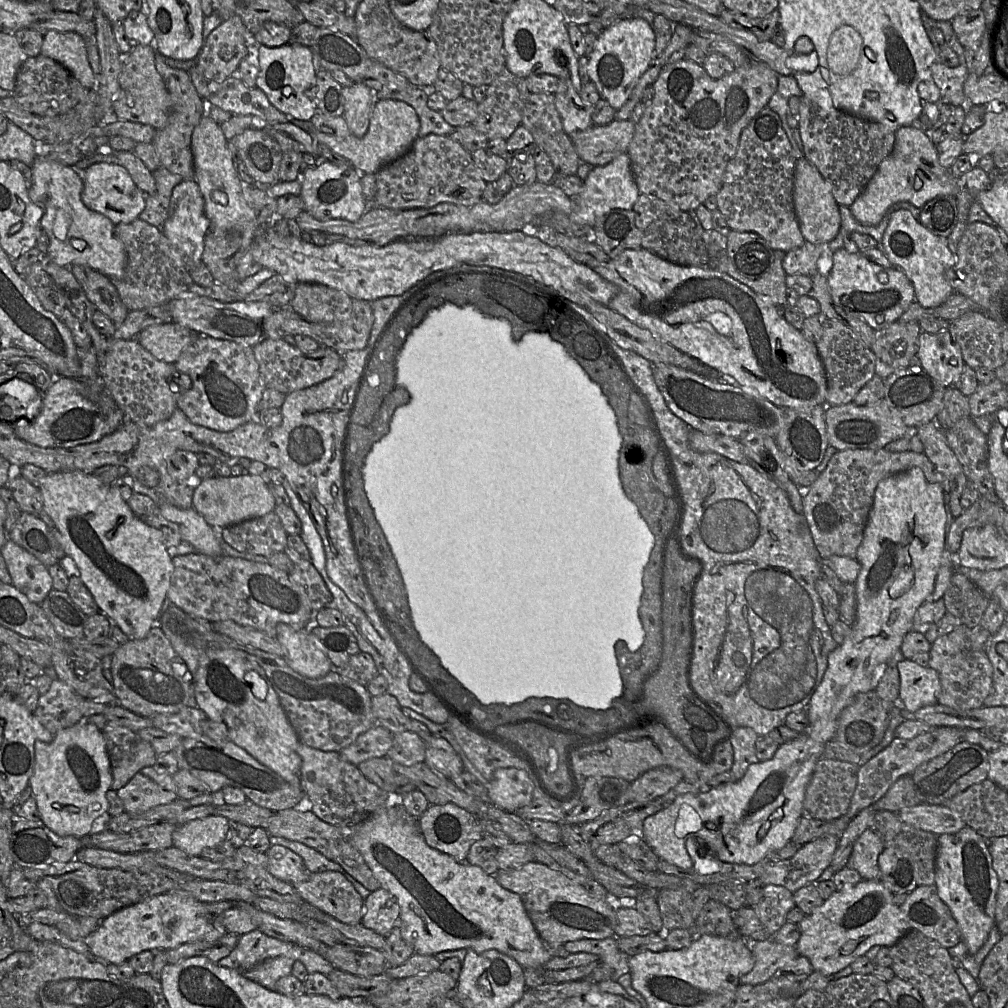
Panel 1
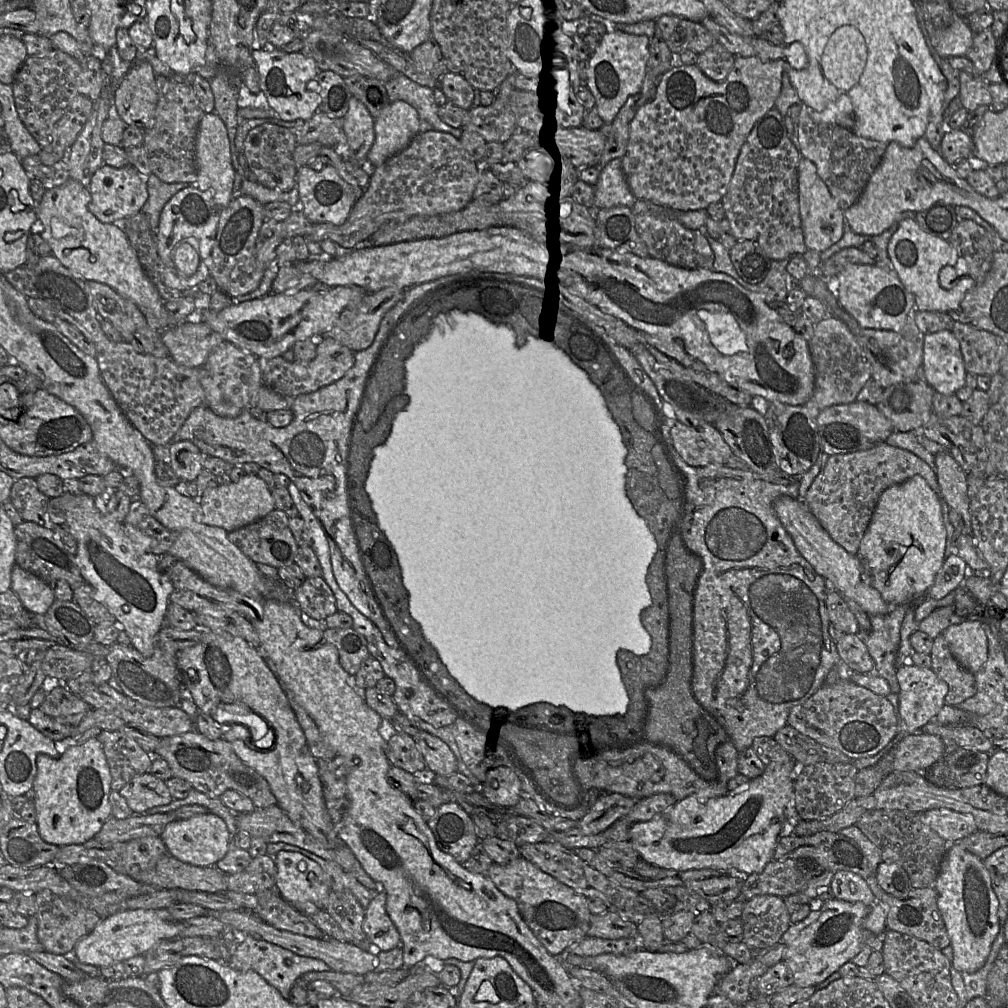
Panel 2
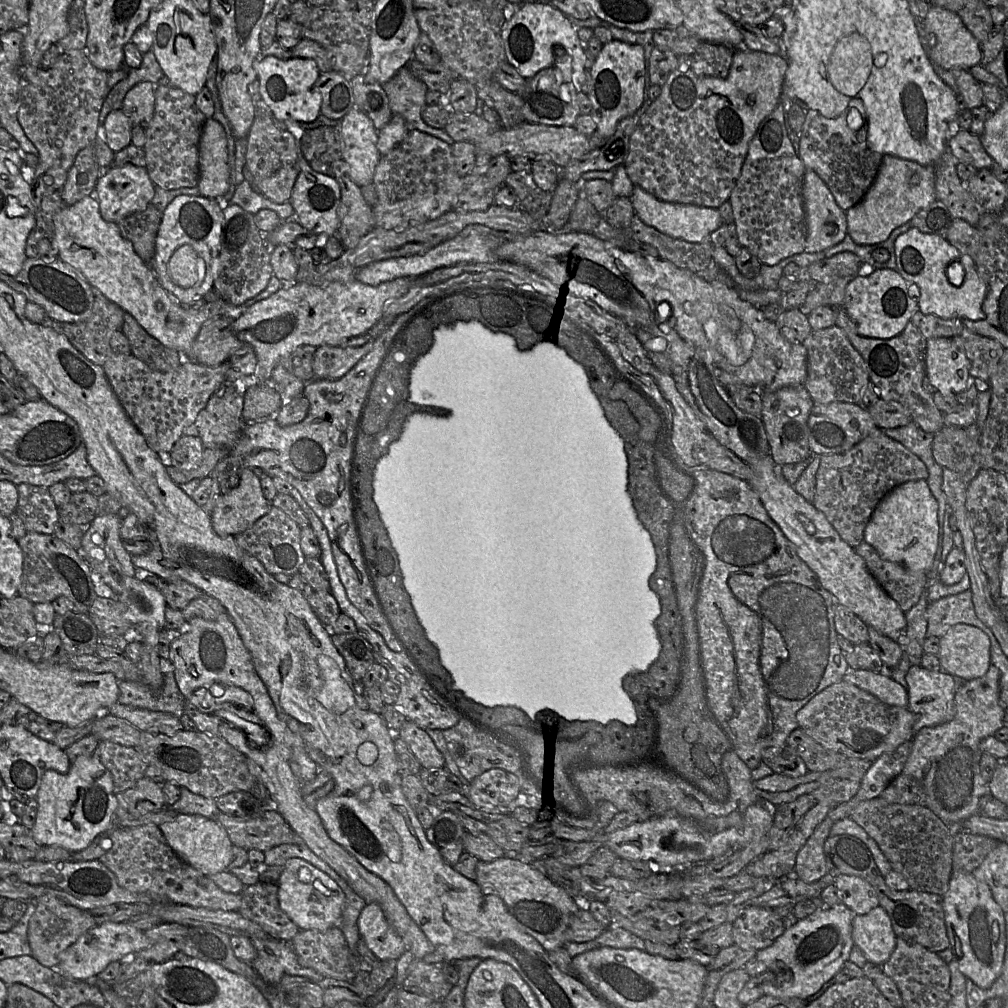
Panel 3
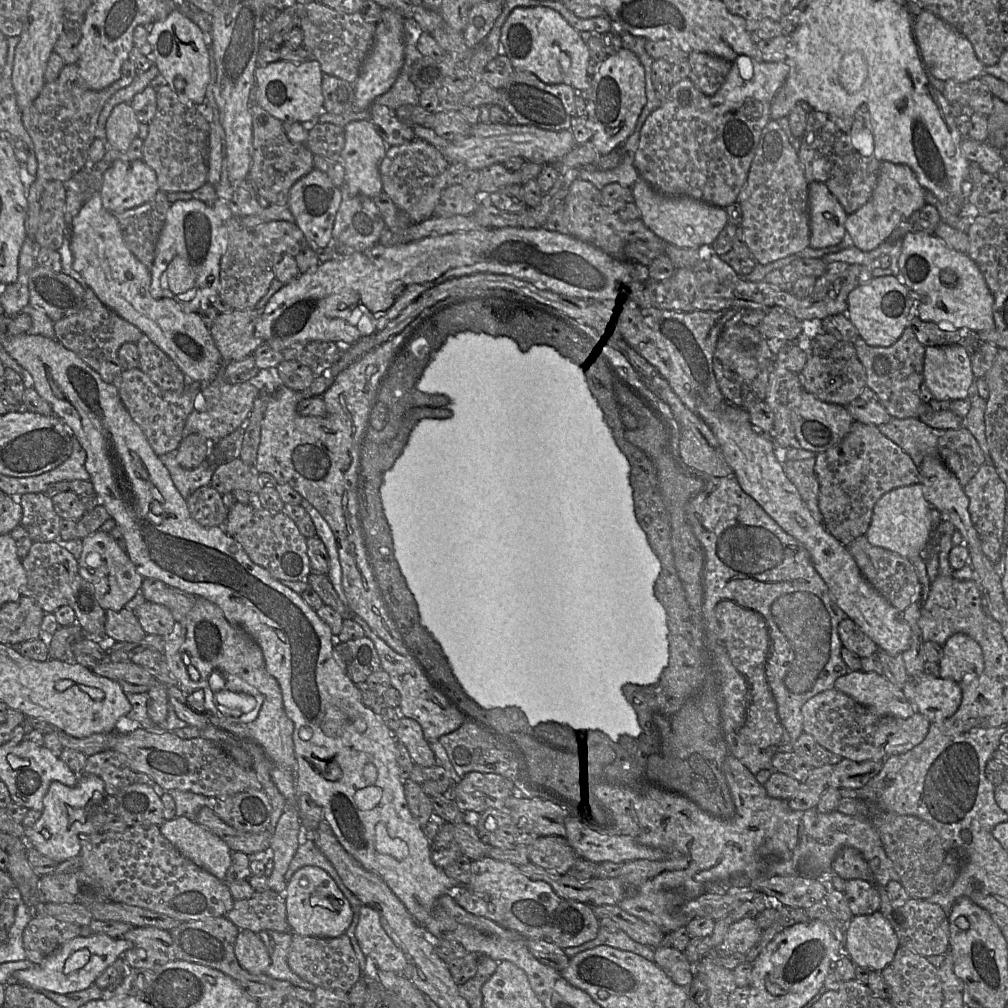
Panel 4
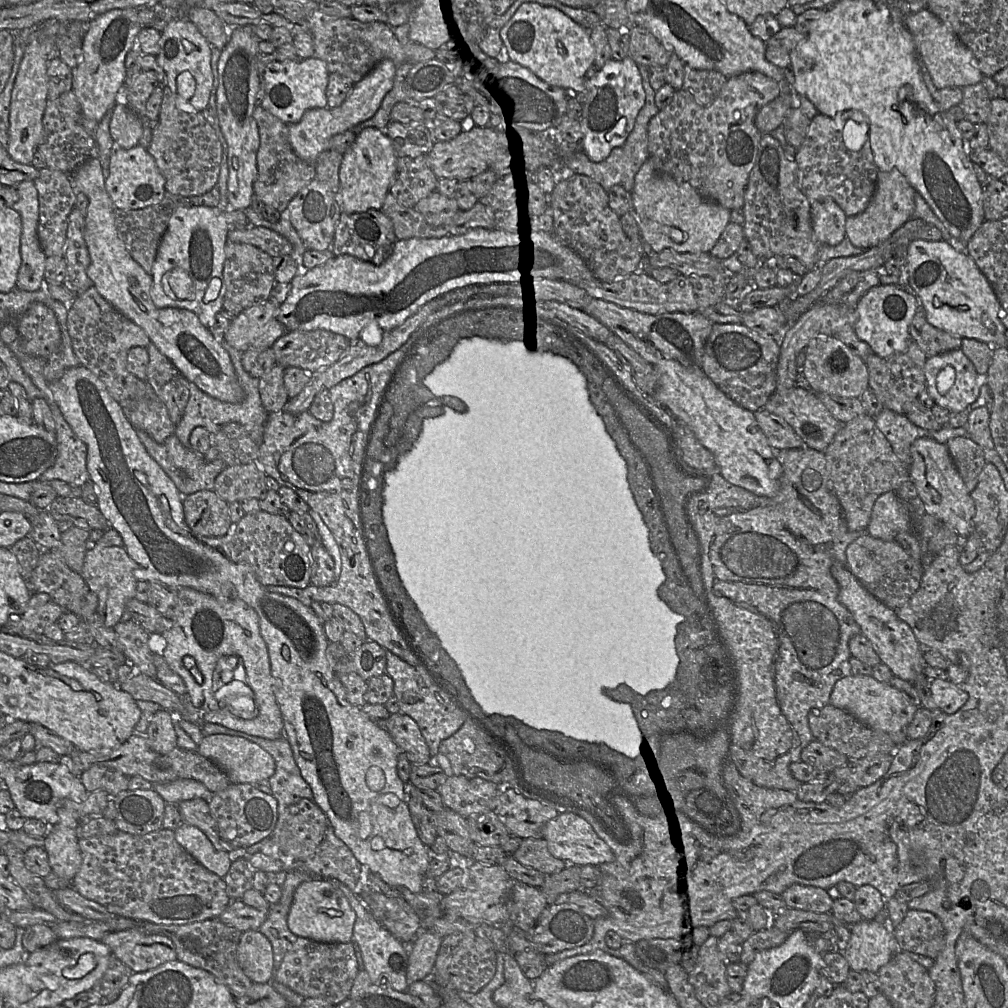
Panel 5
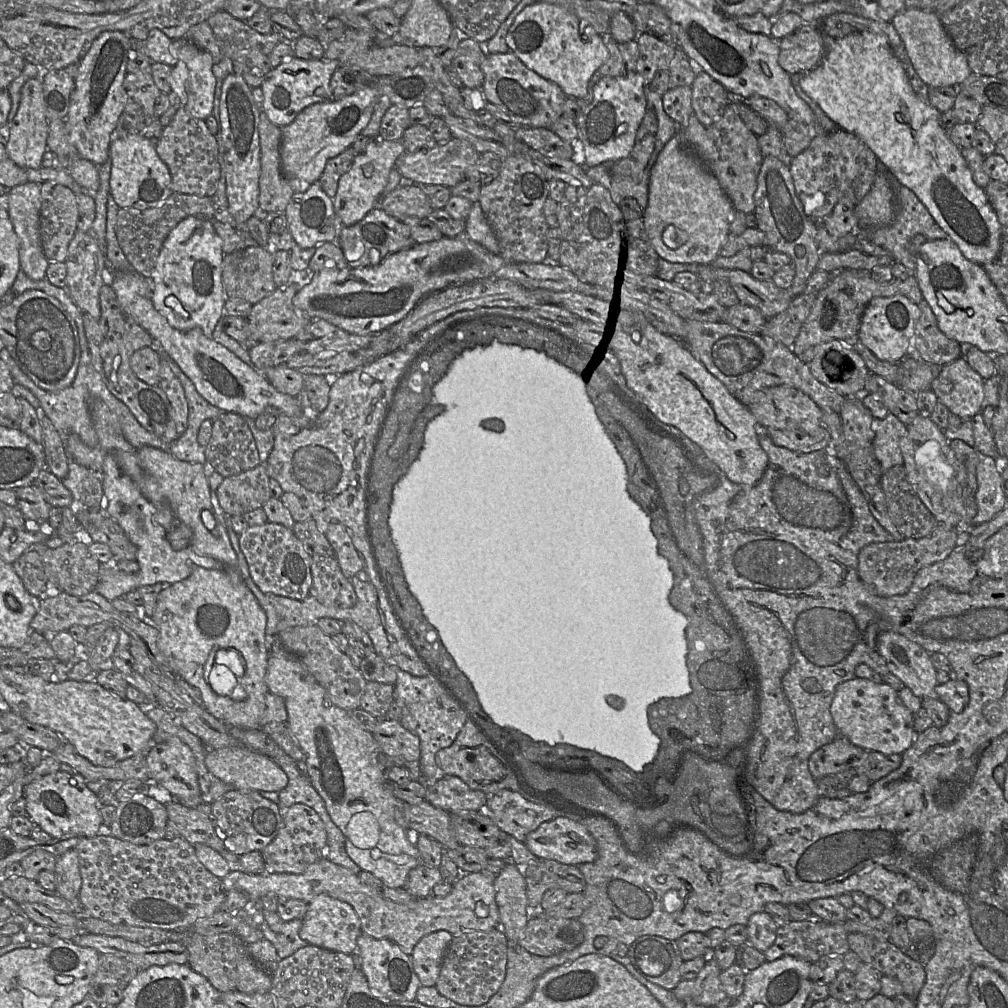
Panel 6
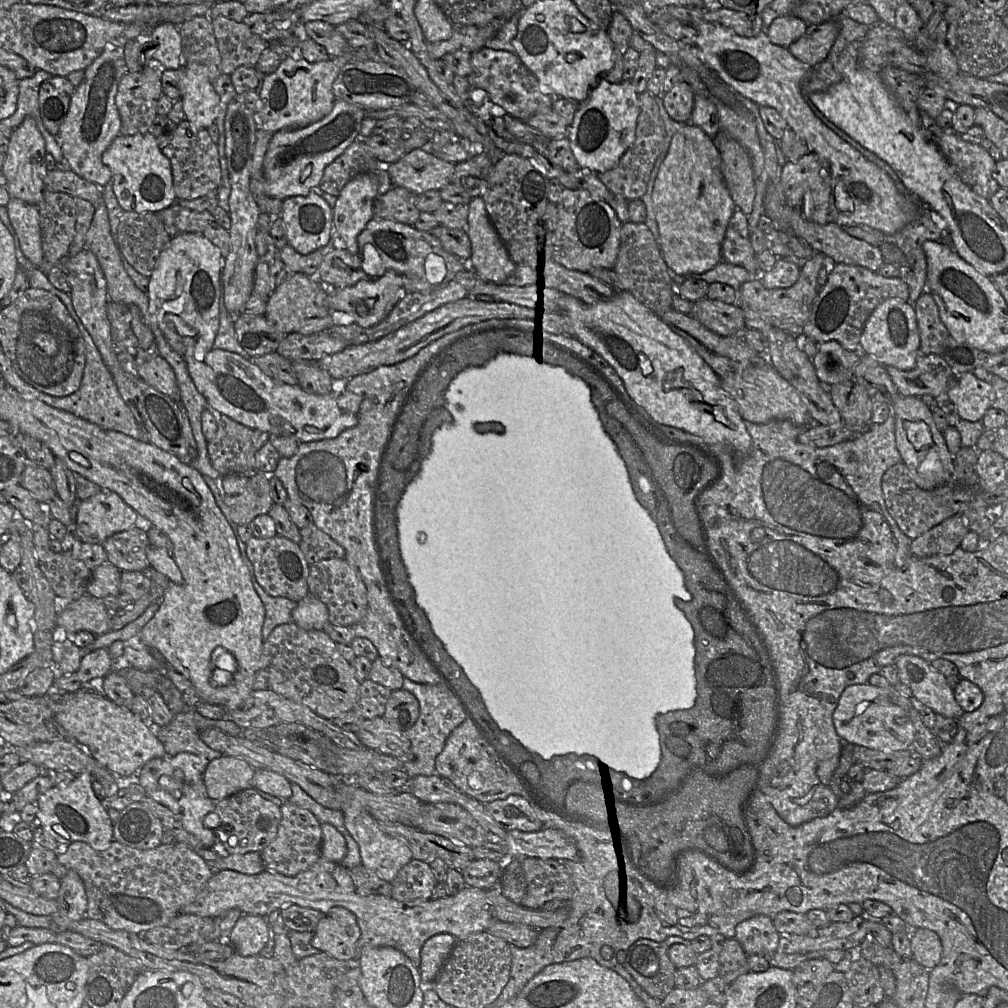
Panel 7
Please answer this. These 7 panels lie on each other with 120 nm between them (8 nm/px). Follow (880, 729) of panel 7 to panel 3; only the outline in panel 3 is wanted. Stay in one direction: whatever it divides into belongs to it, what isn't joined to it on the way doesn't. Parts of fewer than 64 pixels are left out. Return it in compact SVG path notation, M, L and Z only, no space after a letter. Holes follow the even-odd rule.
M849 667L842 680L874 695L885 704L907 707L907 690L891 677L880 672L855 670Z

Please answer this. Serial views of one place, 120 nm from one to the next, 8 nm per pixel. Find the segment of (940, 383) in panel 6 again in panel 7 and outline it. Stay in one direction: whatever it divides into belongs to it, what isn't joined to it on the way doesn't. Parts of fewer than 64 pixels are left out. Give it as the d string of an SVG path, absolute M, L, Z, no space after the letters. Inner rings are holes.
M967 372L959 374L956 384L944 398L956 406L961 419L976 422L982 421L992 407L995 393L990 382L978 379L973 372Z

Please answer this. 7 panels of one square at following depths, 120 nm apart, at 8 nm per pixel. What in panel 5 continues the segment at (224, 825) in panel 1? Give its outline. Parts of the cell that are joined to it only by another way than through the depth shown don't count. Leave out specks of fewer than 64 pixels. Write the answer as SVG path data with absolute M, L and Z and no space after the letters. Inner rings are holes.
M183 822L174 830L174 834L186 852L206 869L221 878L227 874L232 863L229 852L216 849L199 828Z

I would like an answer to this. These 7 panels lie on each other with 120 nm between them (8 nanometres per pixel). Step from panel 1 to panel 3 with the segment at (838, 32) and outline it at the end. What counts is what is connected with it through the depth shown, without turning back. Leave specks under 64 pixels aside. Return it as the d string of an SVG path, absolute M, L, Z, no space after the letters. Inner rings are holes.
M853 32L844 36L828 62L827 73L840 93L856 97L866 84L872 69L872 50L867 39Z

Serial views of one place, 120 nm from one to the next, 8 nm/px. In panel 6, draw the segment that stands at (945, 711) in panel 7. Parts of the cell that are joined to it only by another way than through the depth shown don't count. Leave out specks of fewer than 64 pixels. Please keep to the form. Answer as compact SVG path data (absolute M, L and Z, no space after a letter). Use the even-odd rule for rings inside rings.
M888 630L881 632L878 653L885 659L889 672L899 678L919 698L938 699L935 687L937 670L930 653L905 636Z

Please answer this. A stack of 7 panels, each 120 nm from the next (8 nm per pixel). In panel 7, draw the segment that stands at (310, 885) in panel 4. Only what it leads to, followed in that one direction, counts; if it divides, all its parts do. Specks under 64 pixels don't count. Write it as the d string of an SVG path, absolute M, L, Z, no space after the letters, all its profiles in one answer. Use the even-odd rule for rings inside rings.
M337 906L319 921L312 946L338 960L353 962L360 937L356 916L346 908Z

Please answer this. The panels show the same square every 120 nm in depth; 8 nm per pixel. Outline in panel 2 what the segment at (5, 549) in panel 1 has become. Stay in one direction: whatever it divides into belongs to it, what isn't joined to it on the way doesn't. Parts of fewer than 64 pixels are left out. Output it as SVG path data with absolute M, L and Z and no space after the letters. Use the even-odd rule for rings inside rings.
M18 564L11 572L11 589L34 615L44 615L55 601L50 585Z

